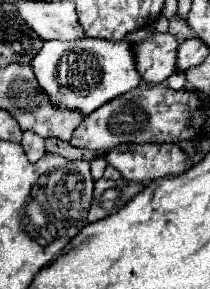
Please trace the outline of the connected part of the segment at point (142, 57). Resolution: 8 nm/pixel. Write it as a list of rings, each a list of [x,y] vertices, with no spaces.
[[[155,34],[135,46],[137,70],[145,82],[161,84],[173,72],[177,72],[177,40],[171,34]]]

